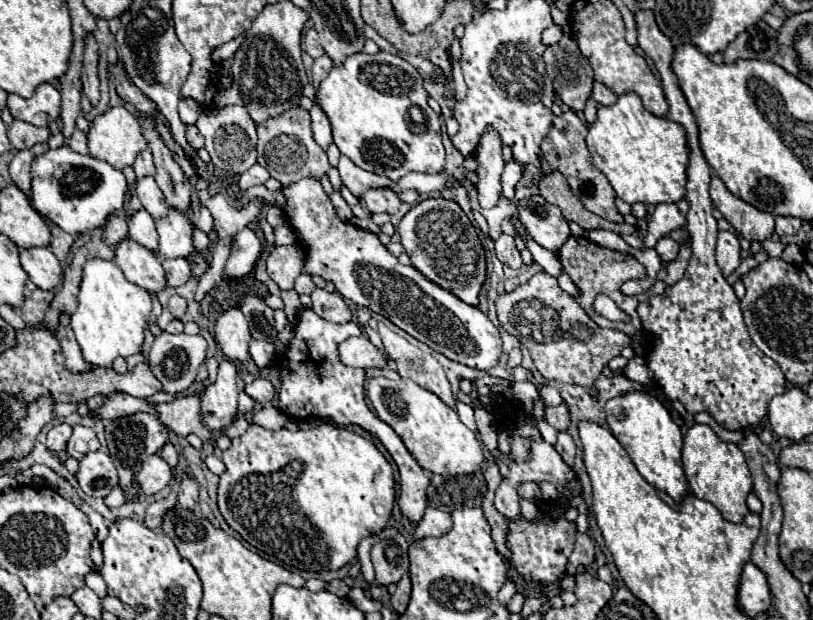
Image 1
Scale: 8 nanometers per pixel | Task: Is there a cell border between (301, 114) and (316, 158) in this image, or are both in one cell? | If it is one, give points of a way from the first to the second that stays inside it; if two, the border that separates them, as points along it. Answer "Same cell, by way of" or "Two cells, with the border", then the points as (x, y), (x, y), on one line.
Same cell, by way of (312, 148)

